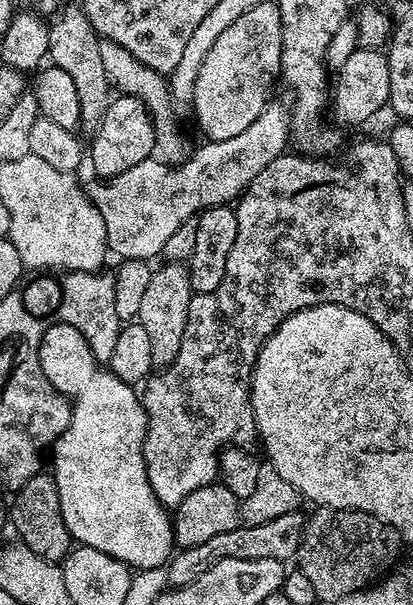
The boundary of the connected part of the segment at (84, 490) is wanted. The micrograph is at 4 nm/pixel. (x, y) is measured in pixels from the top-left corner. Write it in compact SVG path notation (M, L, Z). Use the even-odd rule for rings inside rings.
M54 323L45 329L39 346L39 360L45 377L60 393L73 400L69 425L53 448L53 478L61 501L61 517L65 517L72 540L101 553L109 553L109 557L135 571L164 566L175 547L175 534L171 528L173 519L149 485L143 460L147 414L140 392L132 384L121 382L106 366L98 365L85 337L73 325Z

